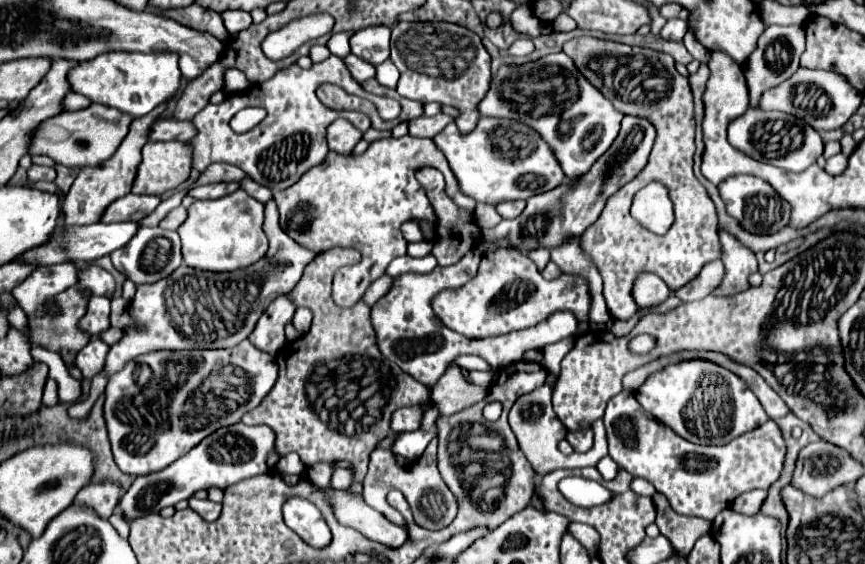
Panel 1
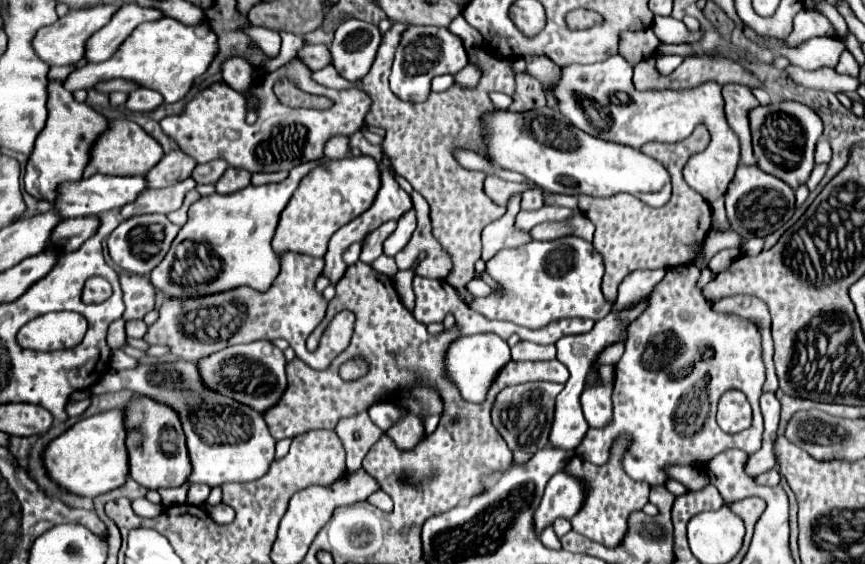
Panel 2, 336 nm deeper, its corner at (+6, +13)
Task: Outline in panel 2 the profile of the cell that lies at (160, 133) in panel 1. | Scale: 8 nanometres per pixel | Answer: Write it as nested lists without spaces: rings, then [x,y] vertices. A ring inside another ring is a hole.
[[[61,80],[47,82],[47,110],[49,118],[41,134],[37,136],[33,156],[29,156],[27,172],[25,172],[25,190],[37,198],[53,204],[57,200],[57,190],[63,182],[81,180],[81,172],[89,160],[89,148],[93,140],[105,130],[107,118],[95,112],[91,106],[81,104],[73,98],[69,90],[63,88]]]

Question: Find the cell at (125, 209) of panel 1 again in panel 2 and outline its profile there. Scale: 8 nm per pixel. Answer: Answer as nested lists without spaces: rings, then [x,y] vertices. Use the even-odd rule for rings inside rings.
[[[171,150],[161,158],[161,162],[157,162],[155,168],[151,168],[151,172],[147,172],[147,186],[165,188],[177,184],[191,176],[195,166],[197,160],[191,160],[191,156],[187,156],[183,150]]]

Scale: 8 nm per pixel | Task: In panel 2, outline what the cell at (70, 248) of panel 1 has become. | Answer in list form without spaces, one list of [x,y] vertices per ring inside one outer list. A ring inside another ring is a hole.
[[[187,178],[167,188],[145,188],[145,192],[141,192],[141,196],[133,204],[121,208],[121,216],[127,220],[139,214],[169,214],[173,210],[179,210],[185,194],[195,186],[197,182],[193,178]]]

